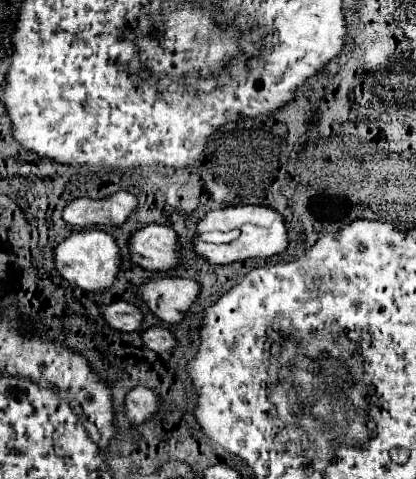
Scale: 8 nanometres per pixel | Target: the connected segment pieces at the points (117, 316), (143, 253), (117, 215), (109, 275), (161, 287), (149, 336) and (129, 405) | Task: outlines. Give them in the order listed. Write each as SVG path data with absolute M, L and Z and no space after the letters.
M113 301L109 305L105 305L101 309L103 319L107 321L107 325L111 325L113 329L119 331L139 331L141 329L141 321L143 321L143 313L139 307L125 303L125 301Z
M151 223L129 237L129 257L135 265L149 271L169 271L179 265L177 233L167 225Z
M117 191L105 199L79 197L63 209L63 219L71 225L121 225L135 211L137 199L127 191Z
M85 229L85 231L73 231L69 237L65 237L61 243L53 247L55 255L55 269L57 273L67 279L69 283L85 289L85 291L103 291L113 285L117 271L121 269L121 257L119 249L113 241L113 237L99 229Z
M151 277L133 287L149 311L165 323L179 323L199 293L199 283L183 277Z
M149 327L141 331L141 341L145 347L149 347L155 353L165 353L175 347L175 337L167 327Z
M135 387L127 391L123 411L131 423L147 421L159 407L159 397L147 387Z

